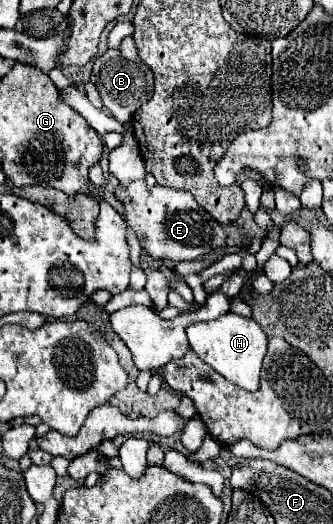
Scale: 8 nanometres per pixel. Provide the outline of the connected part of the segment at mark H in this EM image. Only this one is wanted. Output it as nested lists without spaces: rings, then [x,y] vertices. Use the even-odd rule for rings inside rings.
[[[226,313],[208,323],[192,323],[186,333],[192,349],[200,349],[200,359],[212,369],[216,369],[224,379],[236,383],[246,391],[258,389],[258,377],[262,359],[266,355],[268,337],[254,319],[246,319],[236,313]]]

